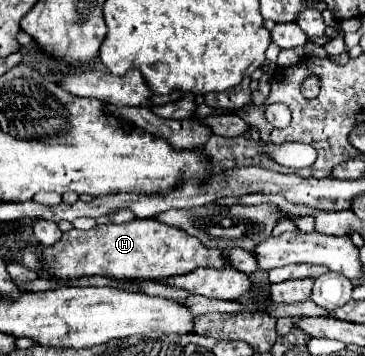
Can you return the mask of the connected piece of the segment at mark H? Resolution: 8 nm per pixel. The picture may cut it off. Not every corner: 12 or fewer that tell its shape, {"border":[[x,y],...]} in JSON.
{"border":[[150,220],[70,230],[52,280],[162,280],[222,250]]}

